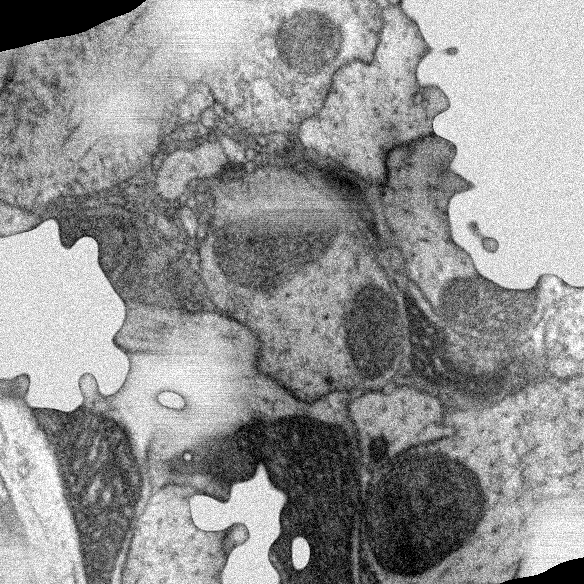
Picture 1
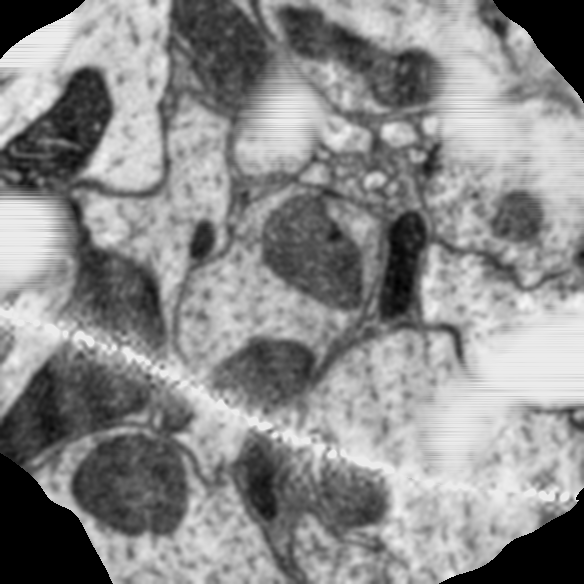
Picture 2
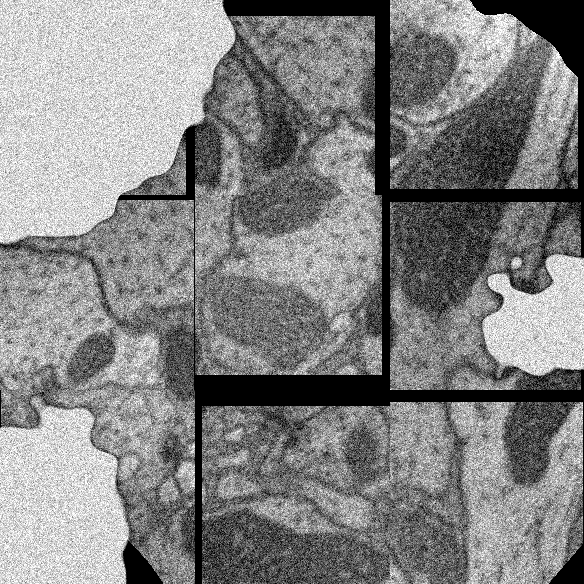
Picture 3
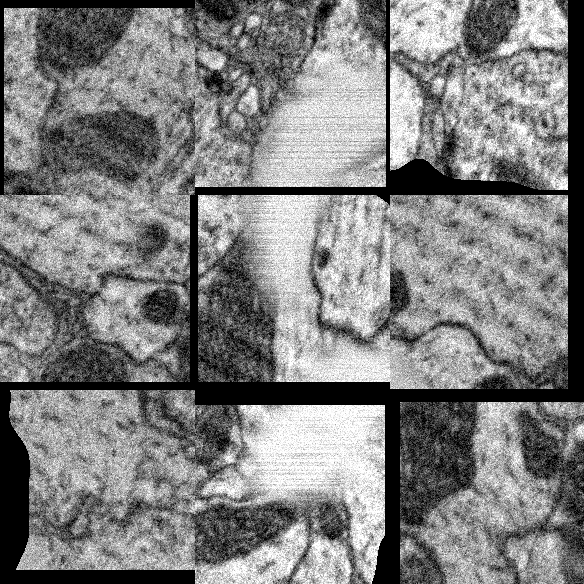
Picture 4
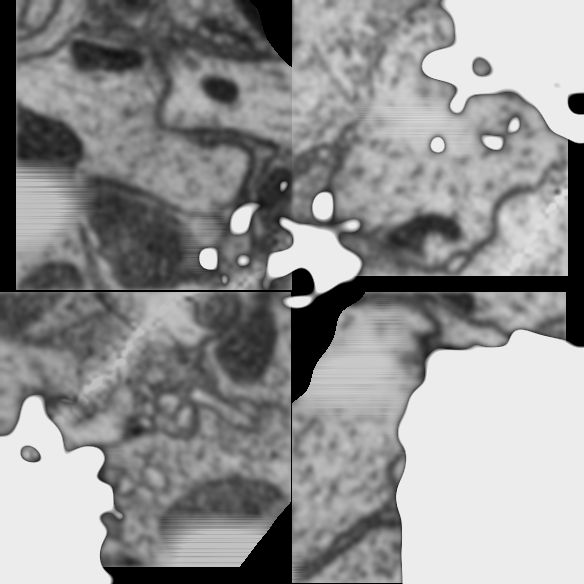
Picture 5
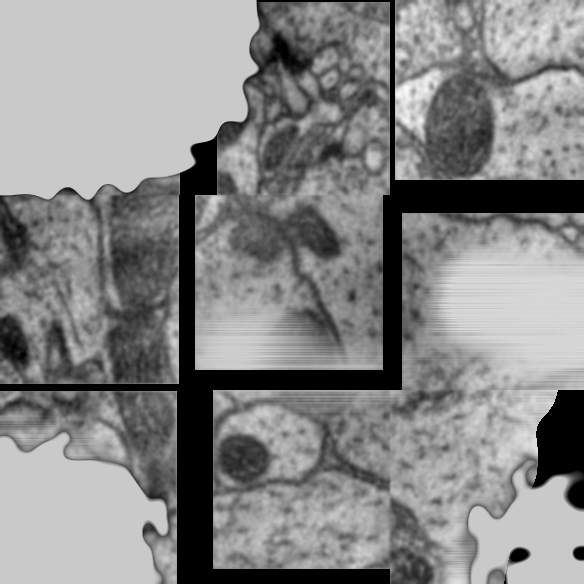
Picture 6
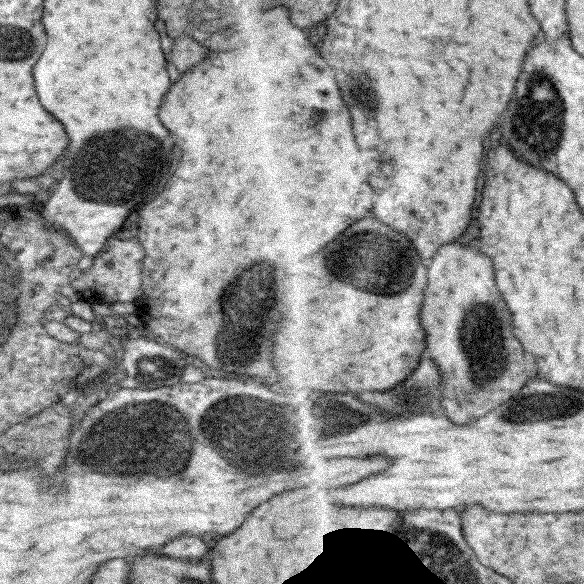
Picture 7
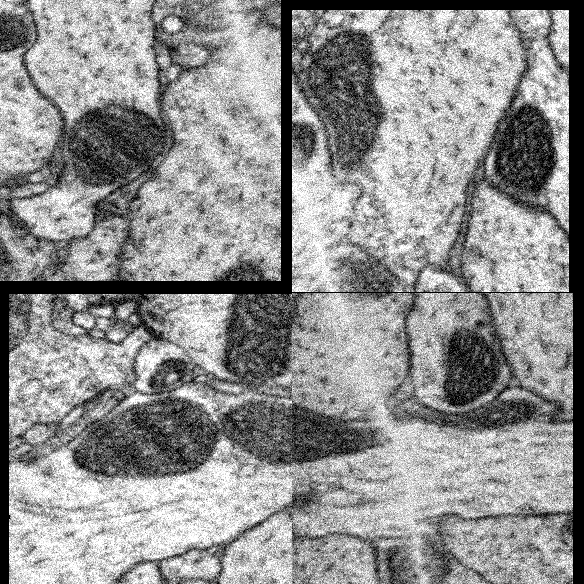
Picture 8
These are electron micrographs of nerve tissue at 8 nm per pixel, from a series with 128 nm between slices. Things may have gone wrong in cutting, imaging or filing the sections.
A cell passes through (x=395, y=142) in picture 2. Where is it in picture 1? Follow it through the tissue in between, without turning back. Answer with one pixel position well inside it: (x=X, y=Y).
(x=200, y=101)

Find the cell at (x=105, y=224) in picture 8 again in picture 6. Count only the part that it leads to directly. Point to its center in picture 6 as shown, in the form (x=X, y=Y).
(x=370, y=124)

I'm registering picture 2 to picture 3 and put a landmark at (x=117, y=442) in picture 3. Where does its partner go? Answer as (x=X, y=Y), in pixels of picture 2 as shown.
(x=488, y=186)

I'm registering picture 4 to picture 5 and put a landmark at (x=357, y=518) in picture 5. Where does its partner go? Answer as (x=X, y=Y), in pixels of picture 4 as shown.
(x=66, y=268)

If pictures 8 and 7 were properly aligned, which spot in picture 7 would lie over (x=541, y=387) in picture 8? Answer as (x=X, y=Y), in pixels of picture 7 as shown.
(x=554, y=385)

